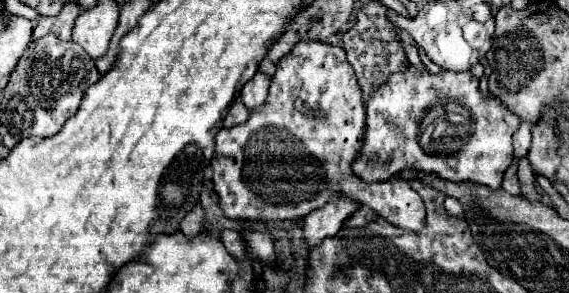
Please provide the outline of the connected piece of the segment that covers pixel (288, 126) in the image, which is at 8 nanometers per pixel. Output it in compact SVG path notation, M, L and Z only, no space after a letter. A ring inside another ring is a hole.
M301 40L297 42L297 46L293 46L293 50L289 54L285 54L279 62L277 62L277 70L275 70L275 76L271 78L271 86L269 86L269 96L265 100L265 104L257 110L251 110L251 116L245 124L239 124L239 126L233 126L233 128L223 128L217 132L215 136L215 156L211 158L211 168L213 168L213 190L217 192L219 196L219 206L223 210L223 214L227 218L233 218L233 220L253 220L253 222L281 222L281 220L299 220L303 216L307 216L309 212L325 206L329 202L329 198L337 196L337 194L343 194L343 198L353 198L353 202L357 202L359 206L369 206L373 208L379 216L383 216L387 222L399 226L399 228L405 228L405 230L421 230L425 226L426 210L424 203L411 184L401 178L399 174L395 174L393 178L385 180L385 182L369 182L365 184L365 180L357 178L357 174L353 174L353 162L357 160L357 154L361 152L361 146L363 146L363 138L365 138L365 108L361 104L361 92L357 88L357 78L355 78L355 72L351 68L351 64L347 62L345 58L345 52L343 48L339 46L331 46L331 44L325 44L325 42L317 42L317 40ZM295 100L303 100L309 108L317 110L317 118L309 118L309 116L303 116L301 112L295 110Z

